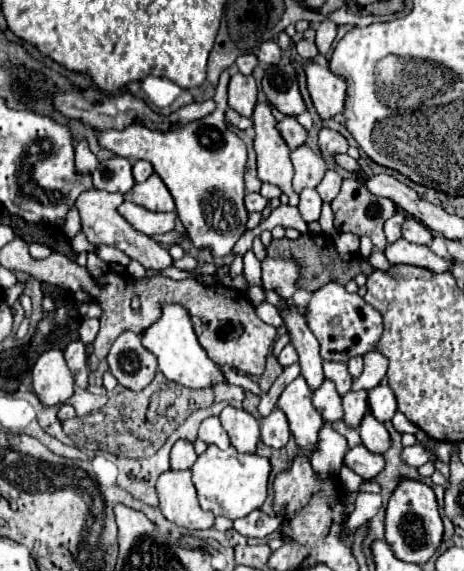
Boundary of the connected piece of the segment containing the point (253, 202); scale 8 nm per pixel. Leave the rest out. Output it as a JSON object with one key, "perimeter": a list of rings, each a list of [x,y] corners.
{"perimeter":[[[247,194],[245,196],[245,206],[249,212],[263,212],[269,206],[269,200],[261,194]]]}

